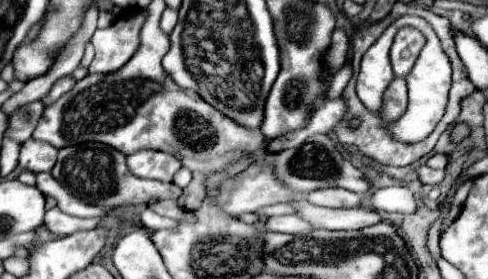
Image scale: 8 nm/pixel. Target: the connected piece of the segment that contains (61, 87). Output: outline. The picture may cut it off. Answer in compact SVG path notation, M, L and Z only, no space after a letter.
M66 75L66 77L62 77L62 79L58 79L54 85L52 85L52 89L50 89L50 93L42 99L42 103L44 103L44 107L48 107L48 105L52 105L54 101L58 101L64 93L68 93L72 87L76 85L76 79L72 77L72 75Z

